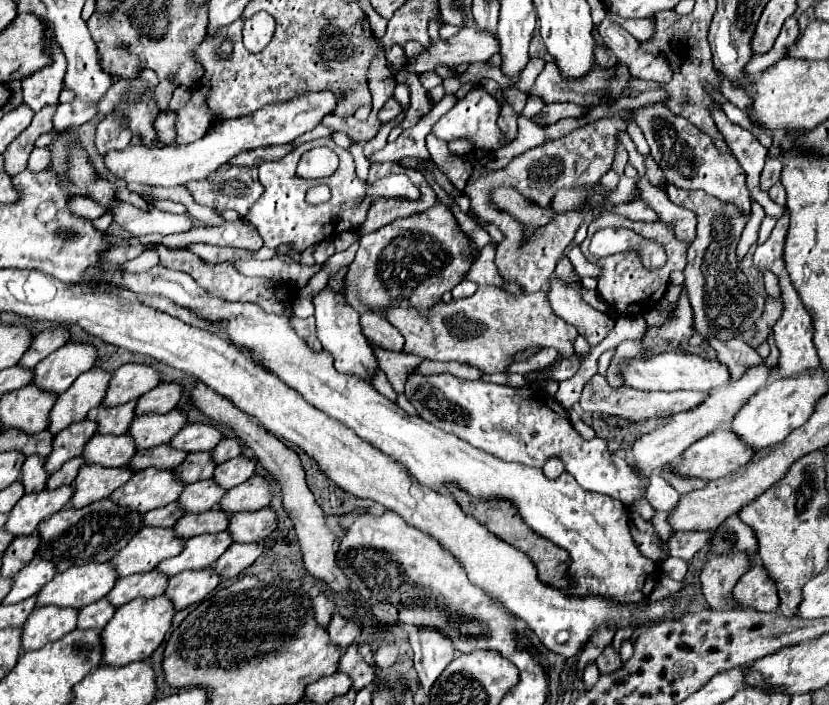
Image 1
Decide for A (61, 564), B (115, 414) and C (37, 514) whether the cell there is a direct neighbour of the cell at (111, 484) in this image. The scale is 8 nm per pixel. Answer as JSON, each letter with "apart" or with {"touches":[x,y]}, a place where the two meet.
{"A":{"touches":[88,504]},"B":"apart","C":{"touches":[71,496]}}

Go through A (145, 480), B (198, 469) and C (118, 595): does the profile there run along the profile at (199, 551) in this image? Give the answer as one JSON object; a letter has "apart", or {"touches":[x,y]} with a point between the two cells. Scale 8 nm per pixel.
{"A":"apart","B":"apart","C":{"touches":[161,573]}}

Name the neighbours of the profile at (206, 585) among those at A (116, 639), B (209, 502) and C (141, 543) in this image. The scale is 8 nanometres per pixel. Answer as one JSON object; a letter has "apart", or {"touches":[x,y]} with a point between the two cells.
{"A":{"touches":[170,602]},"B":"apart","C":"apart"}

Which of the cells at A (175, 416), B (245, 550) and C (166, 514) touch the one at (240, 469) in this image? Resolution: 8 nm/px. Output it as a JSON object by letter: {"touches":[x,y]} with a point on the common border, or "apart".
{"A":"apart","B":"apart","C":"apart"}

